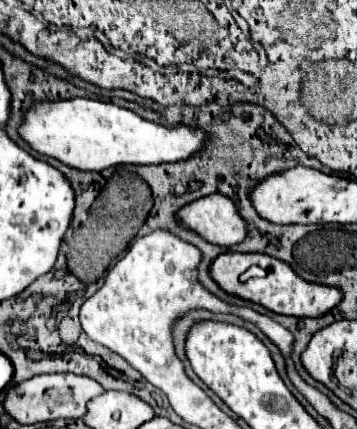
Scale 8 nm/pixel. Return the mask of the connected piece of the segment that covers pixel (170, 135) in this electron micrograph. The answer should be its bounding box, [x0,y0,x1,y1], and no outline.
[18,97,206,171]

